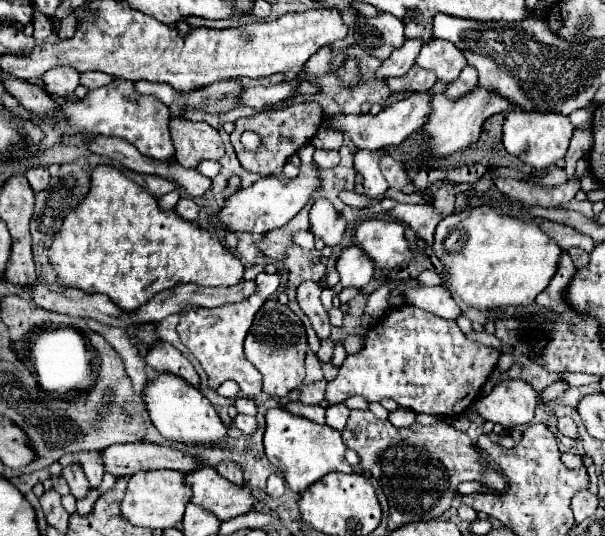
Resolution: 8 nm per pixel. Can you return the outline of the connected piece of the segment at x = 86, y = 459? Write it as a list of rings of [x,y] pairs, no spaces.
[[[76,452],[65,454],[59,459],[59,463],[65,467],[70,464],[70,460],[73,462],[79,462],[85,470],[85,476],[87,480],[91,482],[91,486],[99,486],[101,484],[101,478],[103,478],[103,462],[101,462],[101,452]]]

